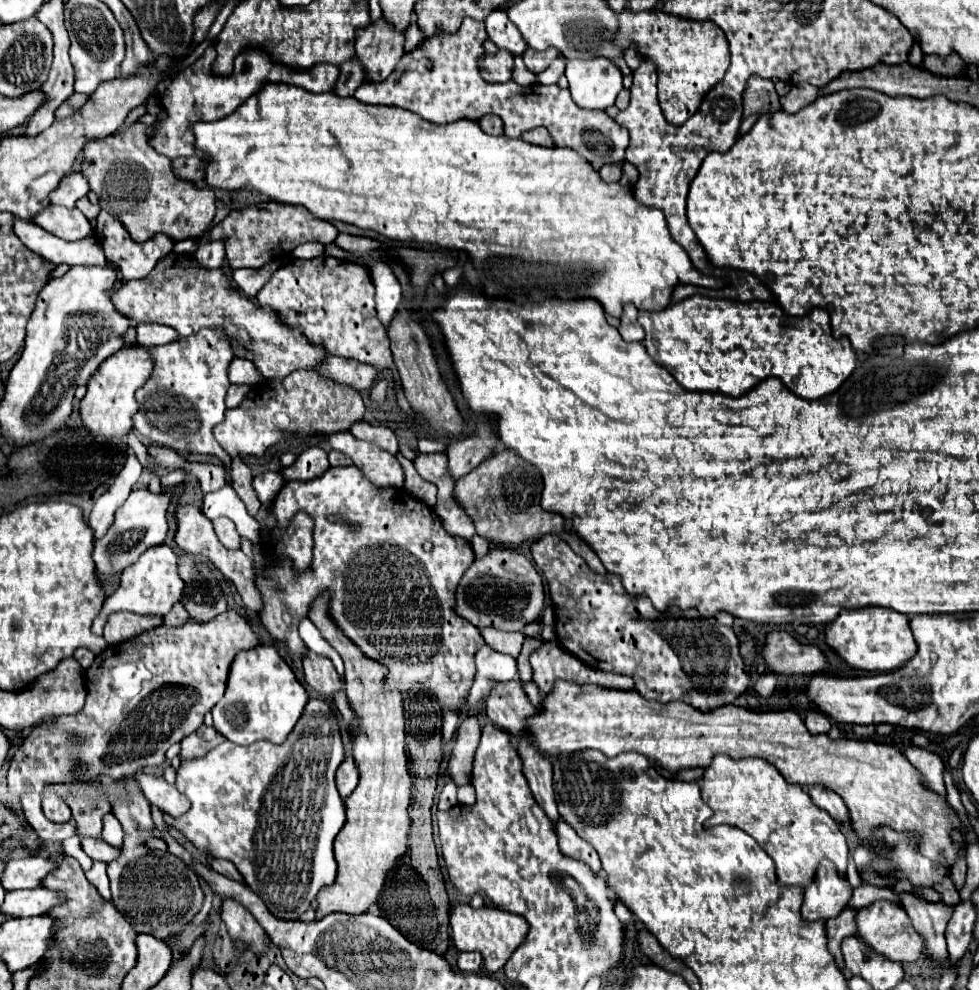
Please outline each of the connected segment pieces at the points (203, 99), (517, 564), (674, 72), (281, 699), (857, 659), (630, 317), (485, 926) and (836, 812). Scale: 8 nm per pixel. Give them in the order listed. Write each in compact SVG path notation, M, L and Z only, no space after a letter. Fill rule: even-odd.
M207 47L207 51L191 67L183 69L181 73L171 73L171 81L169 81L169 77L165 77L157 85L159 97L163 99L163 105L167 111L166 119L156 123L157 131L149 137L151 147L157 153L161 153L169 159L189 157L189 155L203 157L203 153L195 153L193 129L187 125L197 123L197 121L215 121L215 119L223 119L223 117L231 115L243 101L247 101L247 97L255 95L267 83L287 83L287 85L303 87L305 91L311 91L311 93L327 93L335 87L333 83L340 74L340 67L330 63L314 65L311 71L291 71L283 65L275 65L271 61L271 57L267 57L267 53L263 53L259 49L245 49L235 59L235 69L233 69L231 77L211 75L213 61L215 61L215 47Z
M495 547L485 557L475 559L461 577L455 591L455 613L475 627L495 627L501 631L521 631L527 623L537 621L545 607L543 579L529 559L521 553ZM485 597L485 599L483 599Z
M625 9L619 13L619 33L615 35L613 41L621 49L635 45L639 49L641 57L655 61L657 73L659 73L659 103L665 113L665 119L675 125L685 123L699 109L707 91L713 85L717 85L723 79L725 71L729 69L729 45L727 45L725 33L717 25L711 25L707 21L689 21L689 19L667 15L663 11L631 13Z
M257 645L235 655L235 661L229 669L225 695L211 709L213 727L227 741L237 745L251 745L253 741L261 739L279 745L295 727L303 707L307 705L307 699L305 687L297 681L295 673L277 653L277 649L273 649L273 645Z
M879 607L841 611L839 617L827 627L825 643L851 669L861 669L861 671L895 671L903 667L917 653L917 643L909 629L909 617Z
M625 305L623 309L623 315L621 315L621 325L619 325L619 333L625 341L643 341L645 333L643 333L643 327L639 325L637 321L637 309L635 305Z
M453 903L449 913L449 927L453 943L459 951L479 951L483 955L485 969L489 973L499 971L509 955L523 943L527 935L527 921L521 915L513 915L509 911L501 911L497 907L479 907L473 909L467 903Z
M809 785L809 787L807 787L807 793L811 795L813 803L815 803L819 809L827 811L827 813L829 813L833 819L837 819L839 823L849 823L849 811L847 811L843 799L841 799L837 793L833 793L833 791L829 791L829 789L821 787L821 785Z

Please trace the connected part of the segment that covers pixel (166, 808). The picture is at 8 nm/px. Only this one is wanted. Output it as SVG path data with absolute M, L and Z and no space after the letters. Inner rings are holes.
M135 773L135 779L141 785L143 795L157 805L163 813L167 815L183 815L187 813L187 809L191 807L191 803L187 803L187 797L183 797L175 785L169 785L163 777L157 775L147 775L147 773Z

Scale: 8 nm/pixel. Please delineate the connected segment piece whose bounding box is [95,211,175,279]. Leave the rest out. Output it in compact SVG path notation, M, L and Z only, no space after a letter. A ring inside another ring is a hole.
M101 211L99 217L97 217L97 237L99 237L99 243L103 245L103 251L105 251L105 257L107 261L111 261L113 265L119 265L121 273L125 279L141 279L141 277L147 277L151 273L151 269L157 265L159 259L163 259L175 245L175 241L171 241L171 237L163 235L163 233L155 233L155 237L151 237L149 241L145 241L143 245L131 241L131 235L127 235L127 229L121 225L121 221L107 213L107 211Z

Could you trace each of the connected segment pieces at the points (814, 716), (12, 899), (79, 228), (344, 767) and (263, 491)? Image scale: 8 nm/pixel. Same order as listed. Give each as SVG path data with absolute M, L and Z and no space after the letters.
M809 711L805 717L805 725L813 735L827 733L831 729L831 721L827 717L823 717L823 713L819 713L819 711Z
M23 889L23 891L9 891L5 895L5 903L1 905L1 911L13 917L33 917L33 915L45 915L55 905L63 905L65 897L61 893L55 893L51 889Z
M51 205L47 211L43 211L37 217L37 223L53 233L55 237L61 237L65 241L75 241L75 239L85 239L85 237L95 237L95 231L91 229L89 219L77 209L77 207L59 207Z
M349 755L337 769L337 789L343 799L353 793L353 789L357 787L357 781L359 781L359 771L357 771L355 759Z
M265 471L261 475L254 477L252 481L253 489L259 497L259 501L273 501L275 493L283 489L283 473L281 471Z

